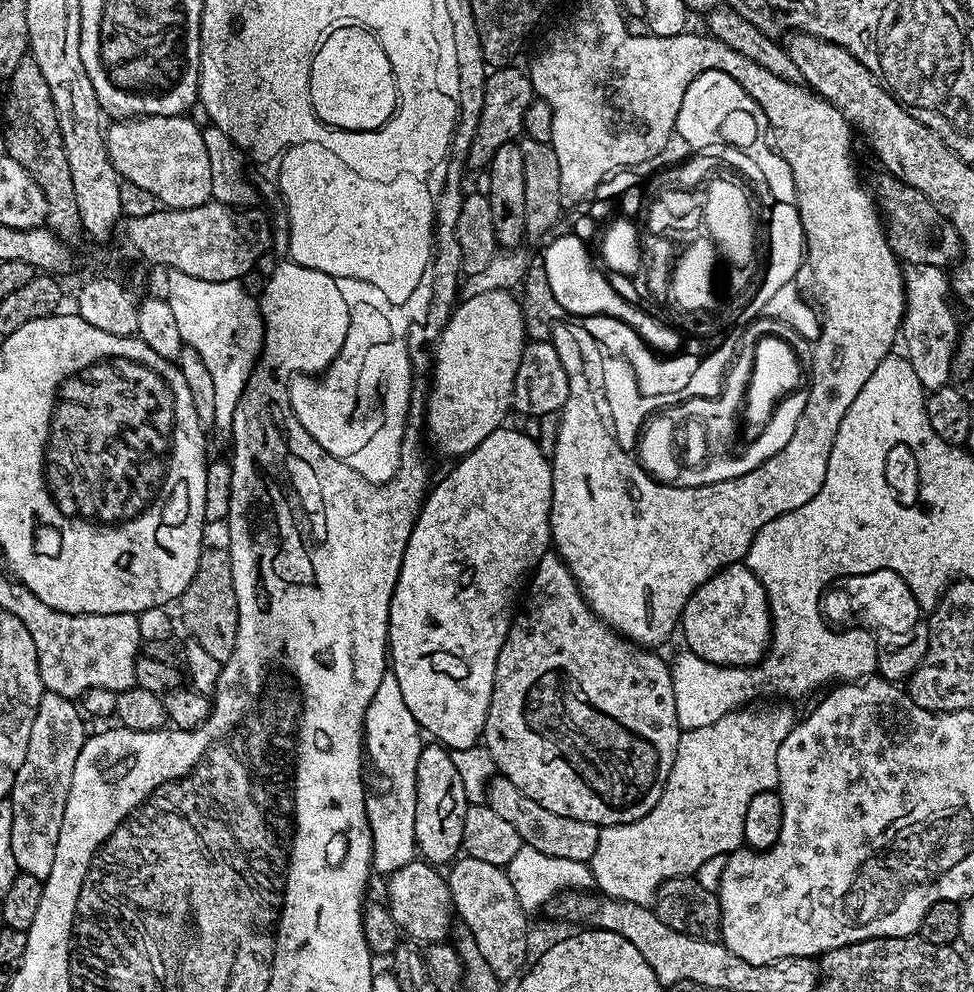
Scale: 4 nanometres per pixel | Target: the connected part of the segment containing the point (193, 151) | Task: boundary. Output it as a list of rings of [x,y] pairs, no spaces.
[[[138,116],[120,118],[109,123],[106,128],[108,157],[116,168],[117,176],[150,190],[164,208],[193,208],[212,200],[210,186],[210,154],[206,154],[206,142],[201,125],[182,116]]]

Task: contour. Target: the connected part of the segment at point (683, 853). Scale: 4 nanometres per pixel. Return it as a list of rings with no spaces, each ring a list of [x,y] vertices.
[[[772,702],[769,704],[772,704],[769,708],[760,708],[764,706],[738,708],[722,718],[718,718],[718,722],[710,722],[710,726],[681,731],[674,766],[670,770],[670,778],[666,782],[666,786],[662,790],[662,798],[658,798],[654,810],[650,810],[650,814],[638,818],[632,824],[609,824],[601,827],[598,850],[594,850],[590,867],[595,880],[595,887],[603,895],[610,896],[614,900],[625,900],[626,902],[634,902],[645,906],[651,905],[656,899],[656,892],[662,882],[666,882],[675,876],[692,876],[698,870],[698,866],[702,866],[702,862],[707,862],[710,858],[727,856],[729,852],[735,852],[737,848],[744,844],[744,823],[746,822],[746,810],[750,806],[750,798],[754,798],[754,794],[771,792],[776,788],[778,782],[778,746],[782,746],[782,738],[786,738],[786,734],[792,729],[794,723],[792,712],[788,709],[791,707],[787,703]]]

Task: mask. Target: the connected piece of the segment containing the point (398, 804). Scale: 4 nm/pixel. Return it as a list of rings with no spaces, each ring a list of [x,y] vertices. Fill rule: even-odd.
[[[391,670],[385,672],[374,698],[364,715],[364,742],[366,756],[372,764],[388,779],[388,793],[384,796],[384,816],[371,821],[372,826],[372,872],[388,877],[394,870],[402,870],[406,862],[417,859],[416,839],[414,838],[414,807],[410,802],[416,798],[416,771],[418,754],[422,747],[422,729],[410,714],[398,678]]]

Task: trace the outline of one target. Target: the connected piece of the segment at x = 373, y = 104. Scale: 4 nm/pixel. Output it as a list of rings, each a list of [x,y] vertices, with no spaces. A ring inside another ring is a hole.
[[[342,22],[325,33],[311,62],[308,85],[316,116],[338,129],[376,130],[392,117],[399,104],[390,60],[375,33],[361,24]]]

